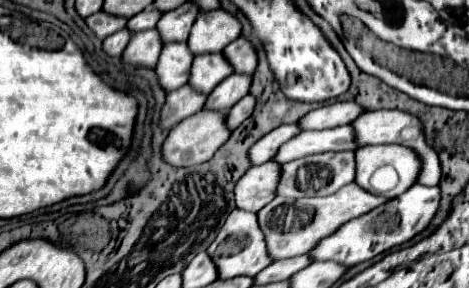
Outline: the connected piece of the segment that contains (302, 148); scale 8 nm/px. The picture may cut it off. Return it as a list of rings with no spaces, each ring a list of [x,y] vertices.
[[[349,125],[325,131],[303,131],[293,139],[289,139],[287,143],[283,143],[273,161],[283,165],[297,157],[307,157],[325,151],[345,151],[345,149],[357,149],[353,143],[353,129]]]

